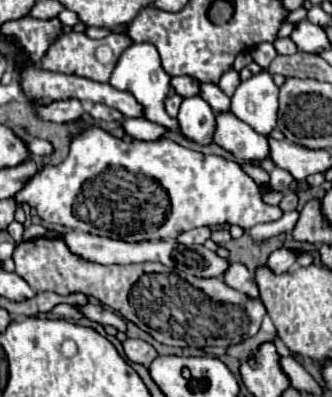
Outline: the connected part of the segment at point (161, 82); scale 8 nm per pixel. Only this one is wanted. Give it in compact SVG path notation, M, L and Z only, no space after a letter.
M133 43L133 45L129 45L129 47L121 53L121 57L119 57L119 61L117 61L117 65L115 65L113 73L111 73L109 83L111 83L115 89L133 93L139 103L147 105L147 107L145 107L145 117L147 117L149 121L159 123L159 125L167 127L169 131L175 131L175 133L181 135L179 121L177 121L175 117L169 117L167 111L165 111L165 107L163 107L163 101L165 101L165 97L167 97L167 93L169 93L169 89L171 89L169 79L171 79L171 77L169 77L169 75L163 71L163 67L161 67L159 53L157 53L155 45L151 45L151 43L139 43L139 45L135 45L135 43Z

